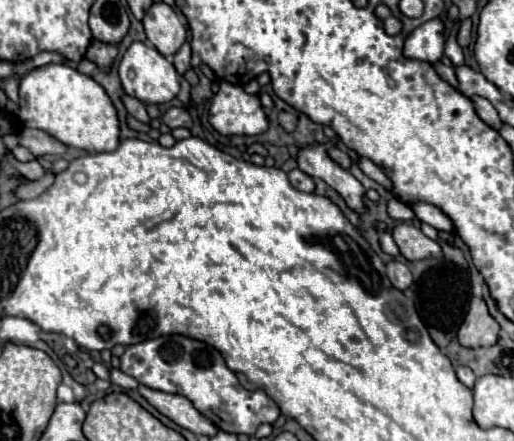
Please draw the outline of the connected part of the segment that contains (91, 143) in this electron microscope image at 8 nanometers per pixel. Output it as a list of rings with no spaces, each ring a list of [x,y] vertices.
[[[49,63],[19,81],[19,117],[25,127],[41,129],[67,147],[89,153],[115,151],[120,142],[117,109],[105,89],[89,75],[83,75],[67,65]]]

